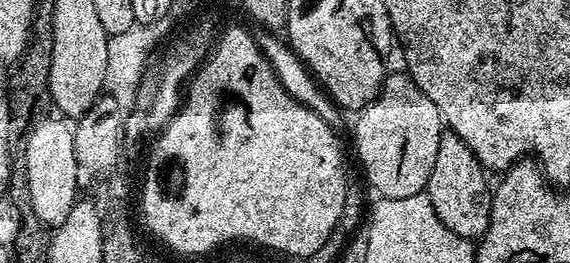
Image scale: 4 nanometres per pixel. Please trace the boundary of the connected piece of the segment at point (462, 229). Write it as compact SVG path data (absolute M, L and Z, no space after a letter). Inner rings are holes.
M442 131L439 154L435 157L435 170L431 170L425 191L431 198L431 206L435 206L439 222L443 222L447 230L470 242L476 241L485 233L491 218L493 194L491 184L485 181L485 176L486 169L473 157L473 151L453 131Z

